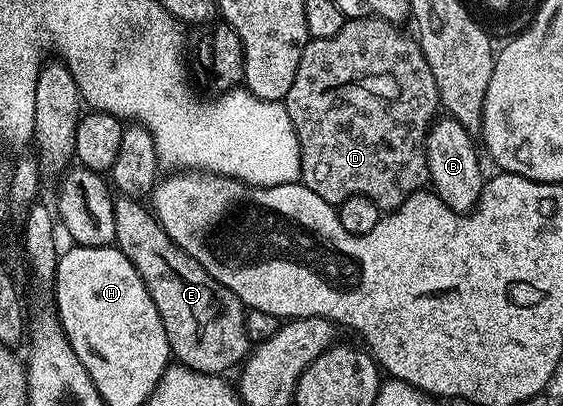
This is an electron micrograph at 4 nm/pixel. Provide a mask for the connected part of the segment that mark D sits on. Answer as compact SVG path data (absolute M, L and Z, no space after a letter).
M359 16L346 19L343 30L339 34L331 34L331 38L310 39L309 45L303 50L303 58L299 58L299 70L295 70L295 82L291 82L291 90L287 90L284 98L285 109L293 123L293 129L299 142L301 155L300 183L310 188L319 198L323 198L330 206L342 204L352 196L366 196L381 208L382 213L388 214L398 208L413 192L420 192L430 183L428 172L428 154L426 140L431 131L431 125L441 108L441 95L435 84L435 74L427 64L420 44L412 35L409 36L398 25L378 16Z

